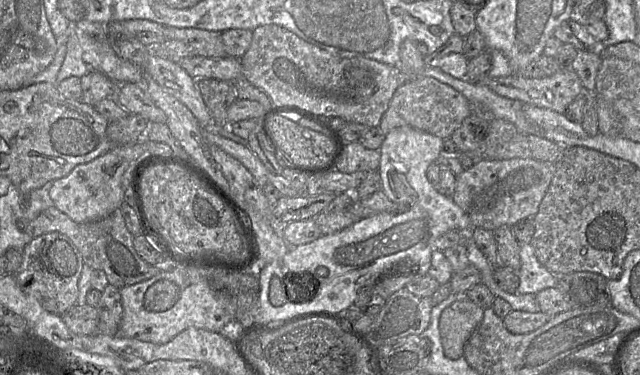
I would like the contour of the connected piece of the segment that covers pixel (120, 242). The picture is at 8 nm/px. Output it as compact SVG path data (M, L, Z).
M52 206L42 211L31 222L18 221L17 226L33 238L49 232L59 232L66 235L80 252L84 264L93 270L102 270L106 274L109 284L119 289L150 279L160 271L176 266L175 262L165 258L164 263L150 265L138 255L134 248L133 236L126 227L120 208L101 220L76 223L55 206Z

